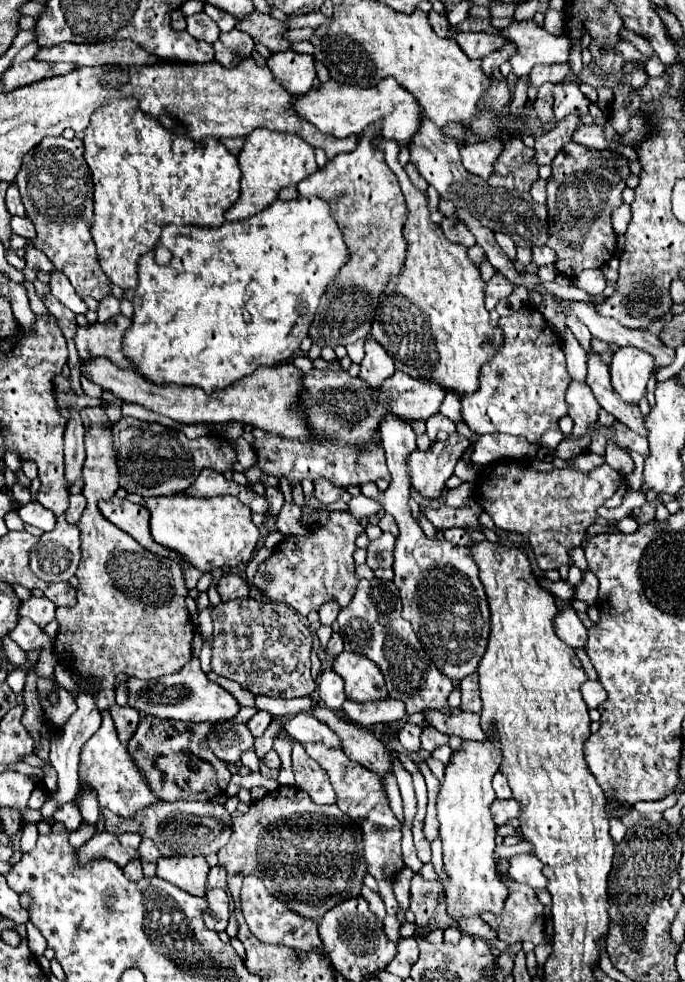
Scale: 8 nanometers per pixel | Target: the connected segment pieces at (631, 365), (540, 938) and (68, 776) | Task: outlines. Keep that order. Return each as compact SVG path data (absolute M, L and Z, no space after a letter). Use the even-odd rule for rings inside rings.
M621 347L611 361L611 385L629 405L639 405L645 397L647 381L653 373L653 357L635 347Z
M497 867L497 875L499 879L507 885L509 889L509 895L505 899L505 905L503 905L503 911L501 915L495 915L495 913L487 913L487 911L481 911L479 917L497 933L497 939L505 941L507 945L513 945L513 943L523 943L523 941L531 941L533 945L541 945L545 943L545 929L543 929L543 905L537 901L535 897L535 891L531 887L525 887L521 883L515 883L513 879L509 879L507 875L503 875Z
M73 675L73 679L75 679L75 681L83 681L85 687L79 689L77 711L69 717L69 721L61 727L61 731L55 733L53 739L51 739L49 761L51 761L53 769L57 771L57 789L55 789L55 793L51 793L51 797L47 799L47 803L41 807L43 819L51 819L53 813L55 813L61 805L75 801L75 797L77 797L77 793L79 793L79 773L77 773L79 753L81 753L81 747L85 745L85 741L97 731L97 727L99 727L99 723L101 723L101 713L99 713L99 709L95 707L95 685L89 683L89 679L79 679L77 675ZM83 691L89 691L89 693L83 693Z

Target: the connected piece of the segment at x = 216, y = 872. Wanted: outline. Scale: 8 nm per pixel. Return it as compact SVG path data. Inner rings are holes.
M212 867L208 874L208 886L211 888L227 889L227 874L223 867Z

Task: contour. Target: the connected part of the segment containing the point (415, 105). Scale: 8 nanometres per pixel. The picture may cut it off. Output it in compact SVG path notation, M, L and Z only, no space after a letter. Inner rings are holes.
M393 77L383 79L381 83L377 83L377 87L371 87L371 89L343 85L337 81L321 83L321 89L311 89L309 93L299 95L295 107L301 117L305 117L307 121L315 123L321 131L331 133L335 137L349 137L353 133L361 133L371 123L381 121L379 137L395 139L403 145L411 143L411 139L421 129L421 121L425 119L425 113L419 101L407 89L403 89Z

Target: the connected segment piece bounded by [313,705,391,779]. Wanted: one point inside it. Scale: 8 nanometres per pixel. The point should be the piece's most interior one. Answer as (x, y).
(358, 744)

